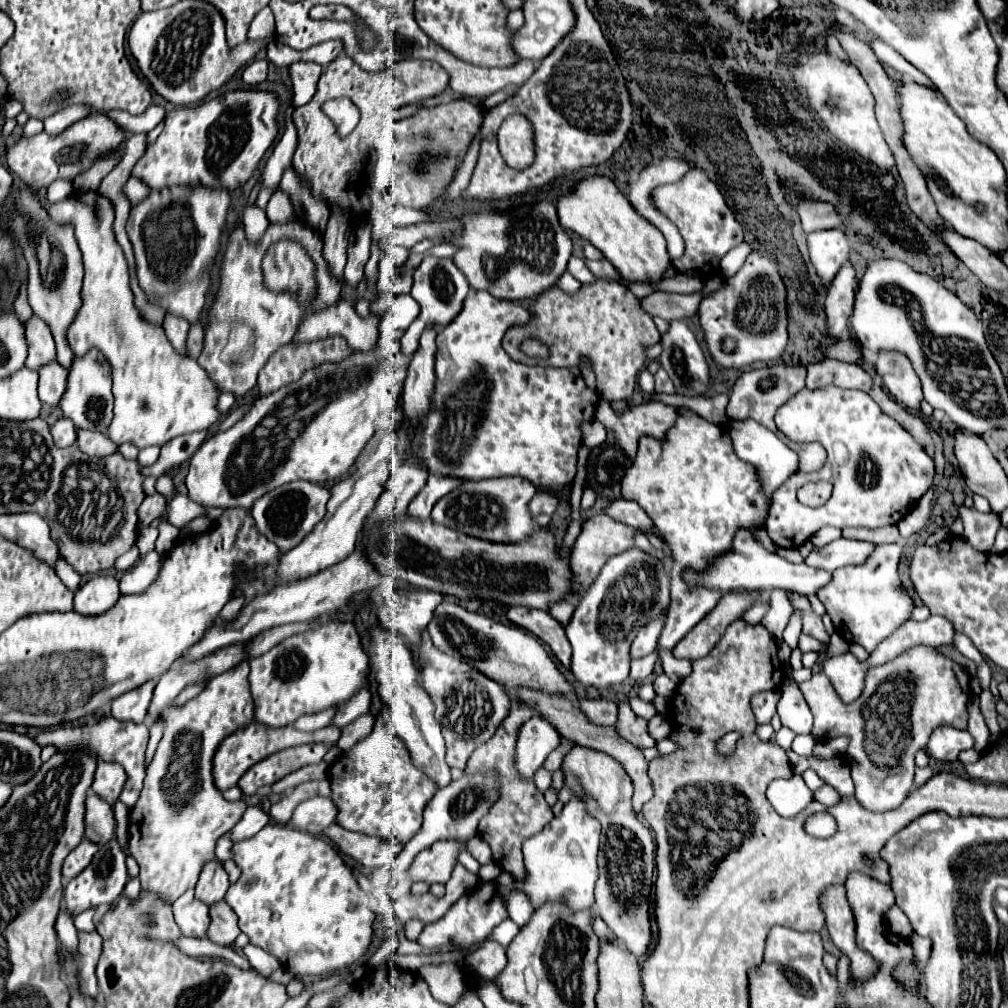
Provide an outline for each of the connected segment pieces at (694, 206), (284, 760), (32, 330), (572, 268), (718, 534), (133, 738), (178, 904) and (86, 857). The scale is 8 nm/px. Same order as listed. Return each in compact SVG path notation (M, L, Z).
M691 168L677 184L655 188L653 200L657 208L671 218L685 240L685 254L679 260L673 260L675 270L701 280L719 276L721 258L743 242L743 228L725 204L725 198L721 196L717 184L711 182L701 168Z
M305 744L303 748L287 748L287 752L277 752L275 756L269 756L267 760L261 760L253 768L249 768L241 776L239 788L245 796L253 796L259 788L271 786L273 782L303 766L319 764L327 750L329 748L323 744Z
M31 316L25 322L25 340L29 346L25 366L29 370L37 370L43 364L55 360L55 342L51 336L51 330L39 316Z
M572 256L567 265L567 271L581 283L593 282L594 275L588 270L584 260L576 256Z
M681 408L681 420L669 432L665 442L649 436L639 440L637 462L633 460L629 466L621 482L621 494L623 498L637 502L649 514L669 546L673 558L671 606L657 642L657 652L673 650L721 598L721 592L687 588L681 580L683 568L691 566L703 570L713 556L731 548L733 534L739 528L751 530L765 514L763 492L759 480L755 480L755 470L735 456L727 430L699 418L689 408Z
M107 716L99 722L87 722L77 728L59 728L59 730L47 730L35 736L35 740L45 746L45 744L55 744L57 750L73 750L73 748L87 748L93 750L99 760L111 760L117 762L125 768L127 780L121 792L121 802L131 808L135 800L141 794L143 788L143 778L145 778L145 750L149 742L149 728L147 724L131 724L131 722L119 722L113 716Z
M187 890L183 896L179 896L173 904L173 916L177 926L181 928L183 936L193 938L205 938L207 926L209 926L209 908L201 900L193 896L193 890Z
M83 840L75 850L69 852L69 856L63 862L63 876L65 878L75 878L79 876L93 860L93 854L99 850L99 846L91 840Z

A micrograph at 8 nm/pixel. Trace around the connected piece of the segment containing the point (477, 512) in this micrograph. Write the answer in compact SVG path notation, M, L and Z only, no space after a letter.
M517 476L463 482L433 506L431 520L483 540L519 542L531 534L531 516L527 504L533 496L535 486L527 484L527 480L519 480Z

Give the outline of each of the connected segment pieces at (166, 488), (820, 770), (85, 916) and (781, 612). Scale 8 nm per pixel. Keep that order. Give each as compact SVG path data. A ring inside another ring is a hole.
M166 474L157 479L155 489L163 496L173 495L175 493L174 483L172 478Z
M795 756L791 758L793 772L803 774L805 770L815 770L821 779L830 786L833 786L841 796L854 795L854 784L850 774L849 765L841 760L842 757L817 758L817 756Z
M89 908L81 914L77 914L75 916L75 926L77 926L77 930L85 930L85 932L95 930L95 908Z
M779 588L771 590L769 600L771 600L771 610L767 612L767 616L763 618L761 624L771 632L771 636L775 636L777 642L783 642L783 630L793 614L793 606L787 600L785 590L779 590Z

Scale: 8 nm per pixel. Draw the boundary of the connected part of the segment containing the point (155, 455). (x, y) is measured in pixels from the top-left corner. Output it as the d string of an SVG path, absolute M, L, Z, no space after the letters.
M155 446L141 450L141 452L139 452L139 458L137 458L137 462L139 462L141 466L151 466L151 464L155 464L157 460L159 460L159 448L155 448Z

